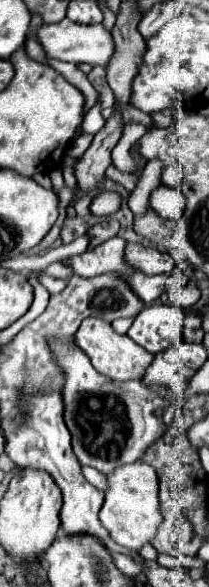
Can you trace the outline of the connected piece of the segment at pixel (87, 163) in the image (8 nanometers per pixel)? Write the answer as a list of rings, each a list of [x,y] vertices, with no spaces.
[[[116,105],[114,115],[106,121],[104,129],[96,133],[92,145],[86,149],[86,153],[76,161],[74,175],[78,181],[78,193],[90,193],[94,187],[104,181],[104,171],[112,163],[110,153],[118,143],[122,135],[122,115],[120,107]]]

